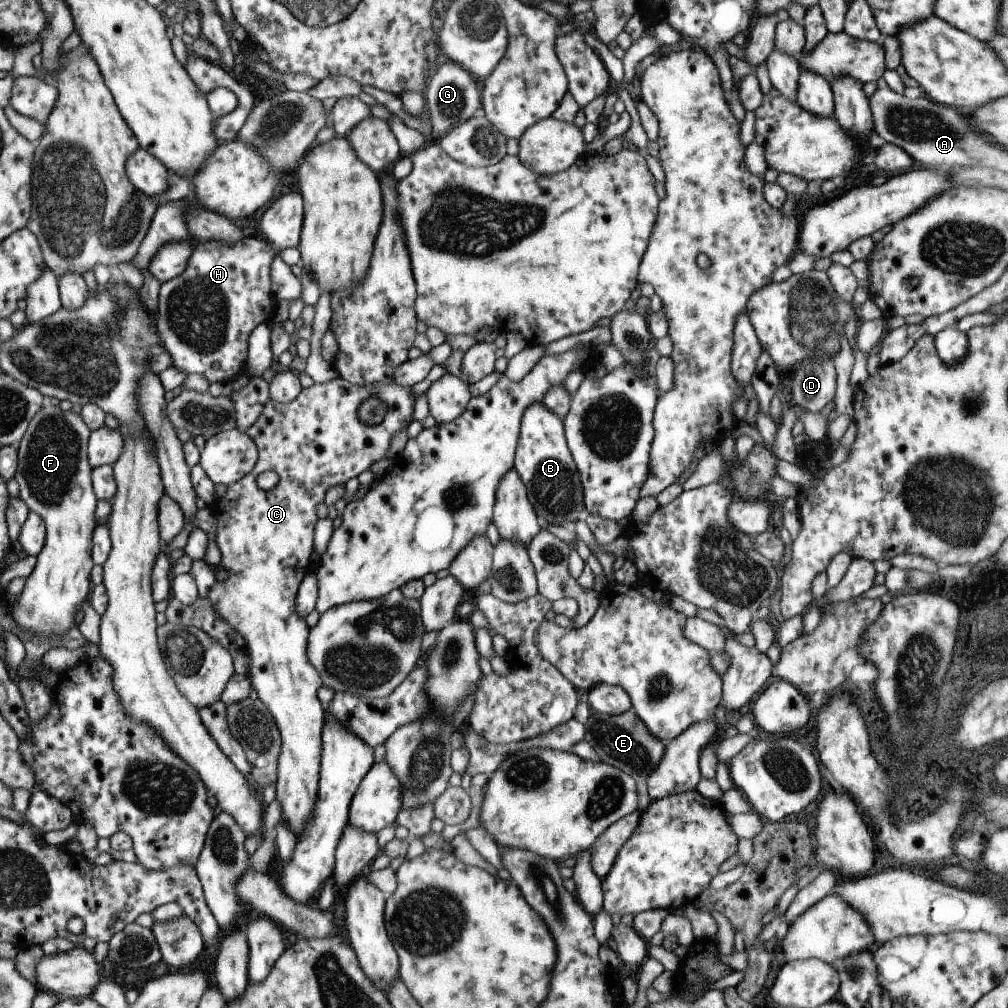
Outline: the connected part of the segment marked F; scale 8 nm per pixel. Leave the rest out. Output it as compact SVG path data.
M45 402L31 418L16 450L17 469L14 480L18 486L18 498L29 512L41 516L44 523L44 546L37 556L33 571L25 578L21 594L9 608L11 618L23 632L59 636L74 625L74 617L89 594L92 533L96 524L94 509L96 498L92 492L90 473L85 456L90 432L80 416L68 406L53 406Z

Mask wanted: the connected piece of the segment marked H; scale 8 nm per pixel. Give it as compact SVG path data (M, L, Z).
M243 237L237 244L233 246L227 246L223 242L203 242L203 244L197 244L192 248L191 256L187 258L187 265L185 270L175 276L167 282L160 284L157 296L157 312L155 314L155 334L159 338L158 348L167 352L171 356L171 367L175 368L181 373L185 374L200 374L203 375L207 382L210 383L229 383L235 377L243 372L245 366L245 358L247 357L247 346L249 334L261 323L270 323L274 320L274 314L276 313L277 303L274 301L271 290L271 282L269 280L270 265L272 258L278 254L277 249L273 249L273 246L267 244L265 240L261 240L260 237Z

